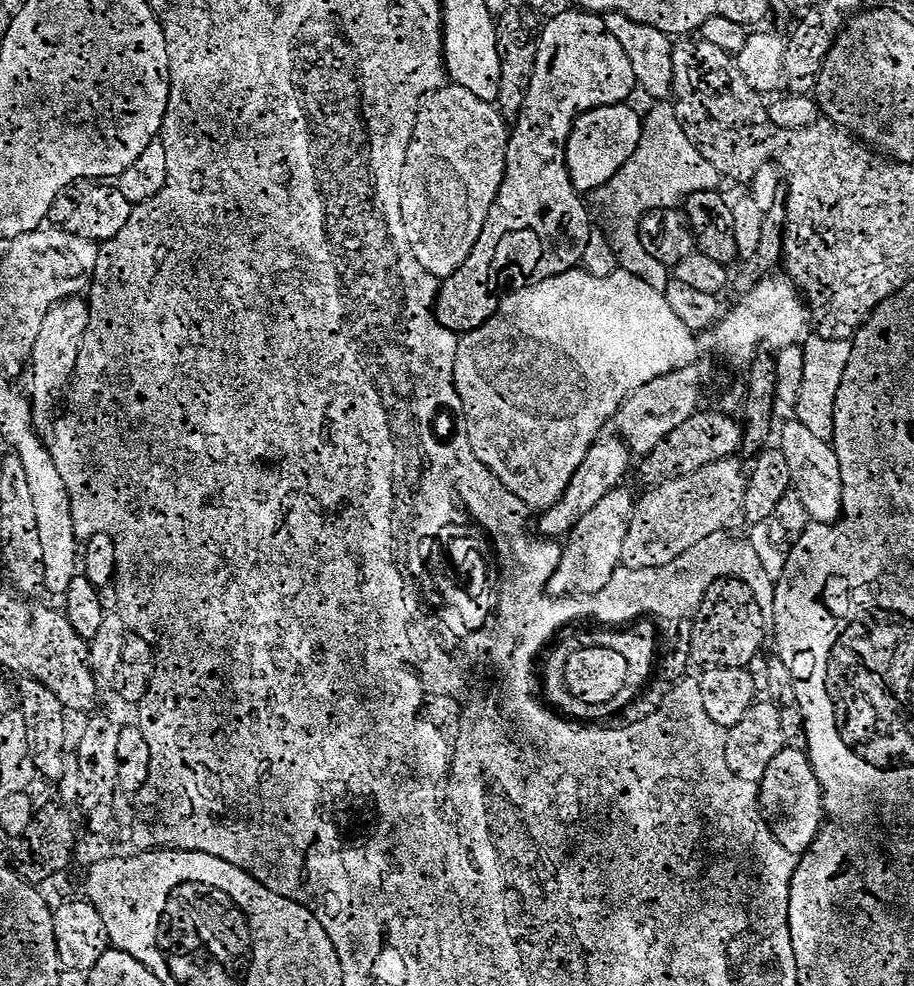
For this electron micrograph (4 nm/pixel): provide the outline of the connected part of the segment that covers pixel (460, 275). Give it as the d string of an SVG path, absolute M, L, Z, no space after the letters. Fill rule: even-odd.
M479 248L477 252L469 252L458 266L454 266L451 272L443 277L432 299L432 317L443 320L456 330L473 328L476 322L492 309L492 303L497 296L530 283L532 283L532 248Z

